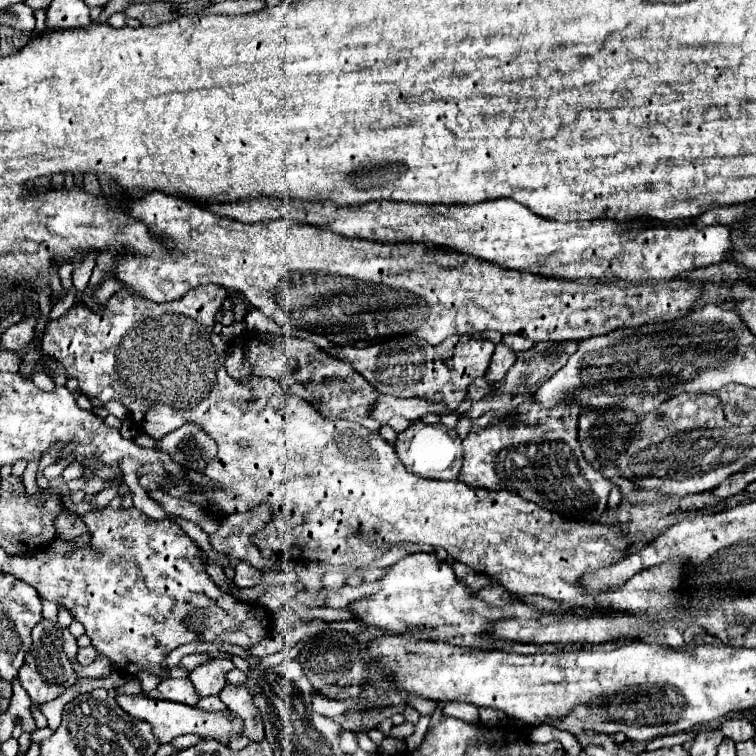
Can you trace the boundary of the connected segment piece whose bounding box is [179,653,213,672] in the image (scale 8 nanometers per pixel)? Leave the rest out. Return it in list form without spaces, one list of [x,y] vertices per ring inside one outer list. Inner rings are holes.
[[[191,654],[182,658],[179,666],[186,668],[189,672],[192,672],[196,667],[211,659],[213,659],[213,657],[209,654]]]

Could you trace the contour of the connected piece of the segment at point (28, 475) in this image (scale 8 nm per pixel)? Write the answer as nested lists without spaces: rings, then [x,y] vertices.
[[[28,462],[26,470],[24,470],[24,478],[22,478],[22,480],[24,480],[26,490],[28,490],[28,492],[34,492],[34,494],[38,492],[38,490],[36,490],[36,488],[38,488],[38,486],[36,486],[36,474],[38,474],[38,462]]]

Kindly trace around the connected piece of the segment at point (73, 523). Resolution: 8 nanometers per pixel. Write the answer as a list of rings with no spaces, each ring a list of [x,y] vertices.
[[[64,510],[56,520],[56,530],[64,540],[70,542],[70,540],[78,538],[82,532],[86,532],[86,524],[84,524],[84,520],[80,516],[76,516],[76,514],[68,516],[68,512]]]

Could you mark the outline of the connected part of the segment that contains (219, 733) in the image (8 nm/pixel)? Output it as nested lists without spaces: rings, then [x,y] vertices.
[[[118,694],[116,702],[130,716],[150,722],[154,726],[156,738],[160,742],[172,742],[180,734],[200,734],[204,738],[214,738],[214,740],[220,740],[222,744],[226,744],[230,738],[240,736],[240,732],[242,732],[242,722],[238,718],[234,718],[230,712],[204,712],[196,706],[184,706],[184,704],[170,702],[170,700],[152,700],[152,698],[146,698],[142,694],[136,694],[136,696]]]

